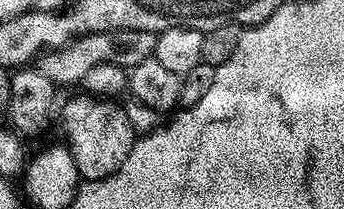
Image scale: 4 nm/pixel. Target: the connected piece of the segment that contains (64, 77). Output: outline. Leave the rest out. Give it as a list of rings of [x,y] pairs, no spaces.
[[[96,30],[84,34],[57,48],[50,48],[37,59],[36,69],[44,72],[48,80],[59,87],[80,84],[85,74],[96,64],[111,62],[127,68],[140,64],[140,60],[154,57],[154,40],[156,35],[143,30]]]

